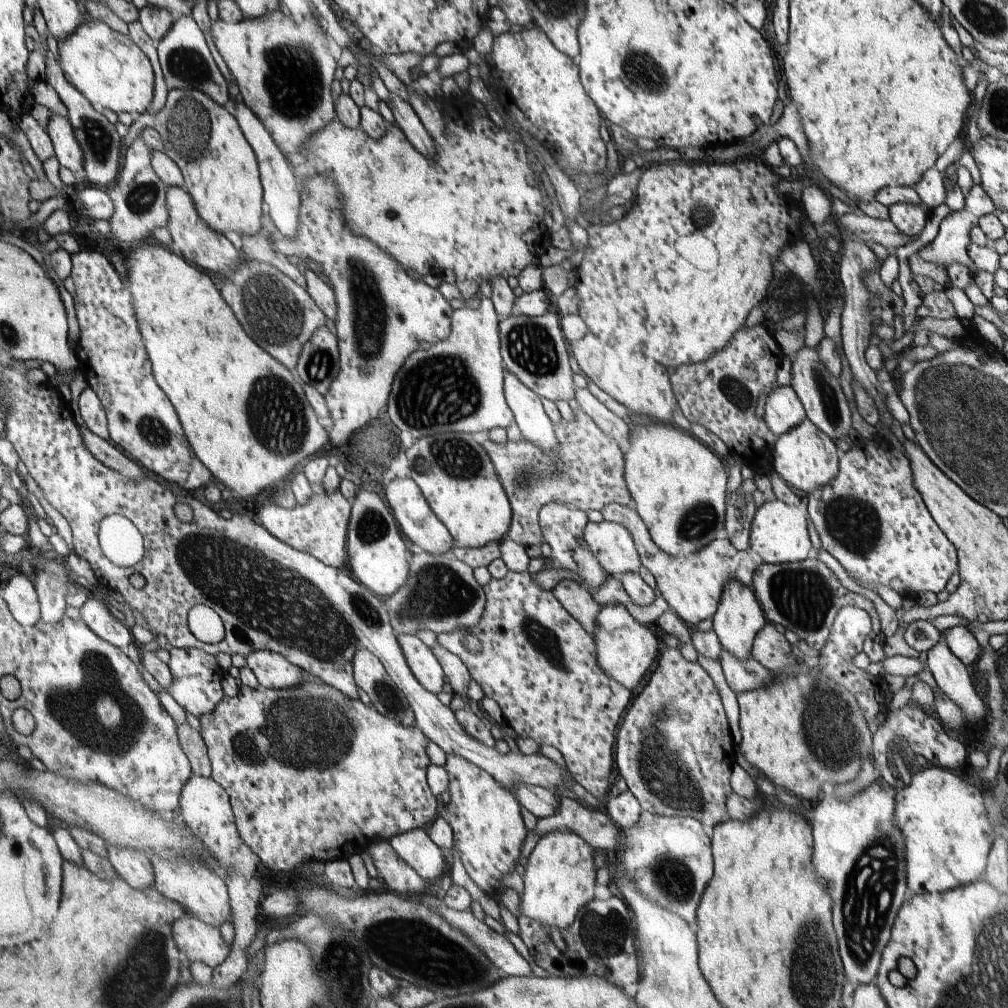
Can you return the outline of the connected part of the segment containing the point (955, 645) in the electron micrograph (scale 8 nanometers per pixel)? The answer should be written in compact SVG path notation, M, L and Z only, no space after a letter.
M956 626L942 632L946 638L948 648L964 665L970 666L976 663L983 649L976 641L972 632L964 626Z

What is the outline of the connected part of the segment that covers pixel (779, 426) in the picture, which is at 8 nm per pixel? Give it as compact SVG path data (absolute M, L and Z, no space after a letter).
M791 385L774 388L763 408L764 421L776 438L793 430L807 418L804 406Z

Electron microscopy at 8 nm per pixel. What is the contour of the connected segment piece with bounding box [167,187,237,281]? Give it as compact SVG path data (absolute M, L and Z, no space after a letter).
M168 187L167 200L170 210L167 229L172 238L172 253L179 253L180 256L184 256L184 260L191 261L196 267L204 268L206 272L212 272L212 276L222 278L222 281L230 272L236 271L234 246L199 216L191 194L182 190L182 187Z

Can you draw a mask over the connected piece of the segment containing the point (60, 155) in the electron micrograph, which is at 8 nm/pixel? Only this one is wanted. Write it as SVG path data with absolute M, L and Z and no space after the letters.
M51 112L48 122L48 134L54 153L60 165L73 172L83 173L82 150L74 134L67 116L60 116Z

